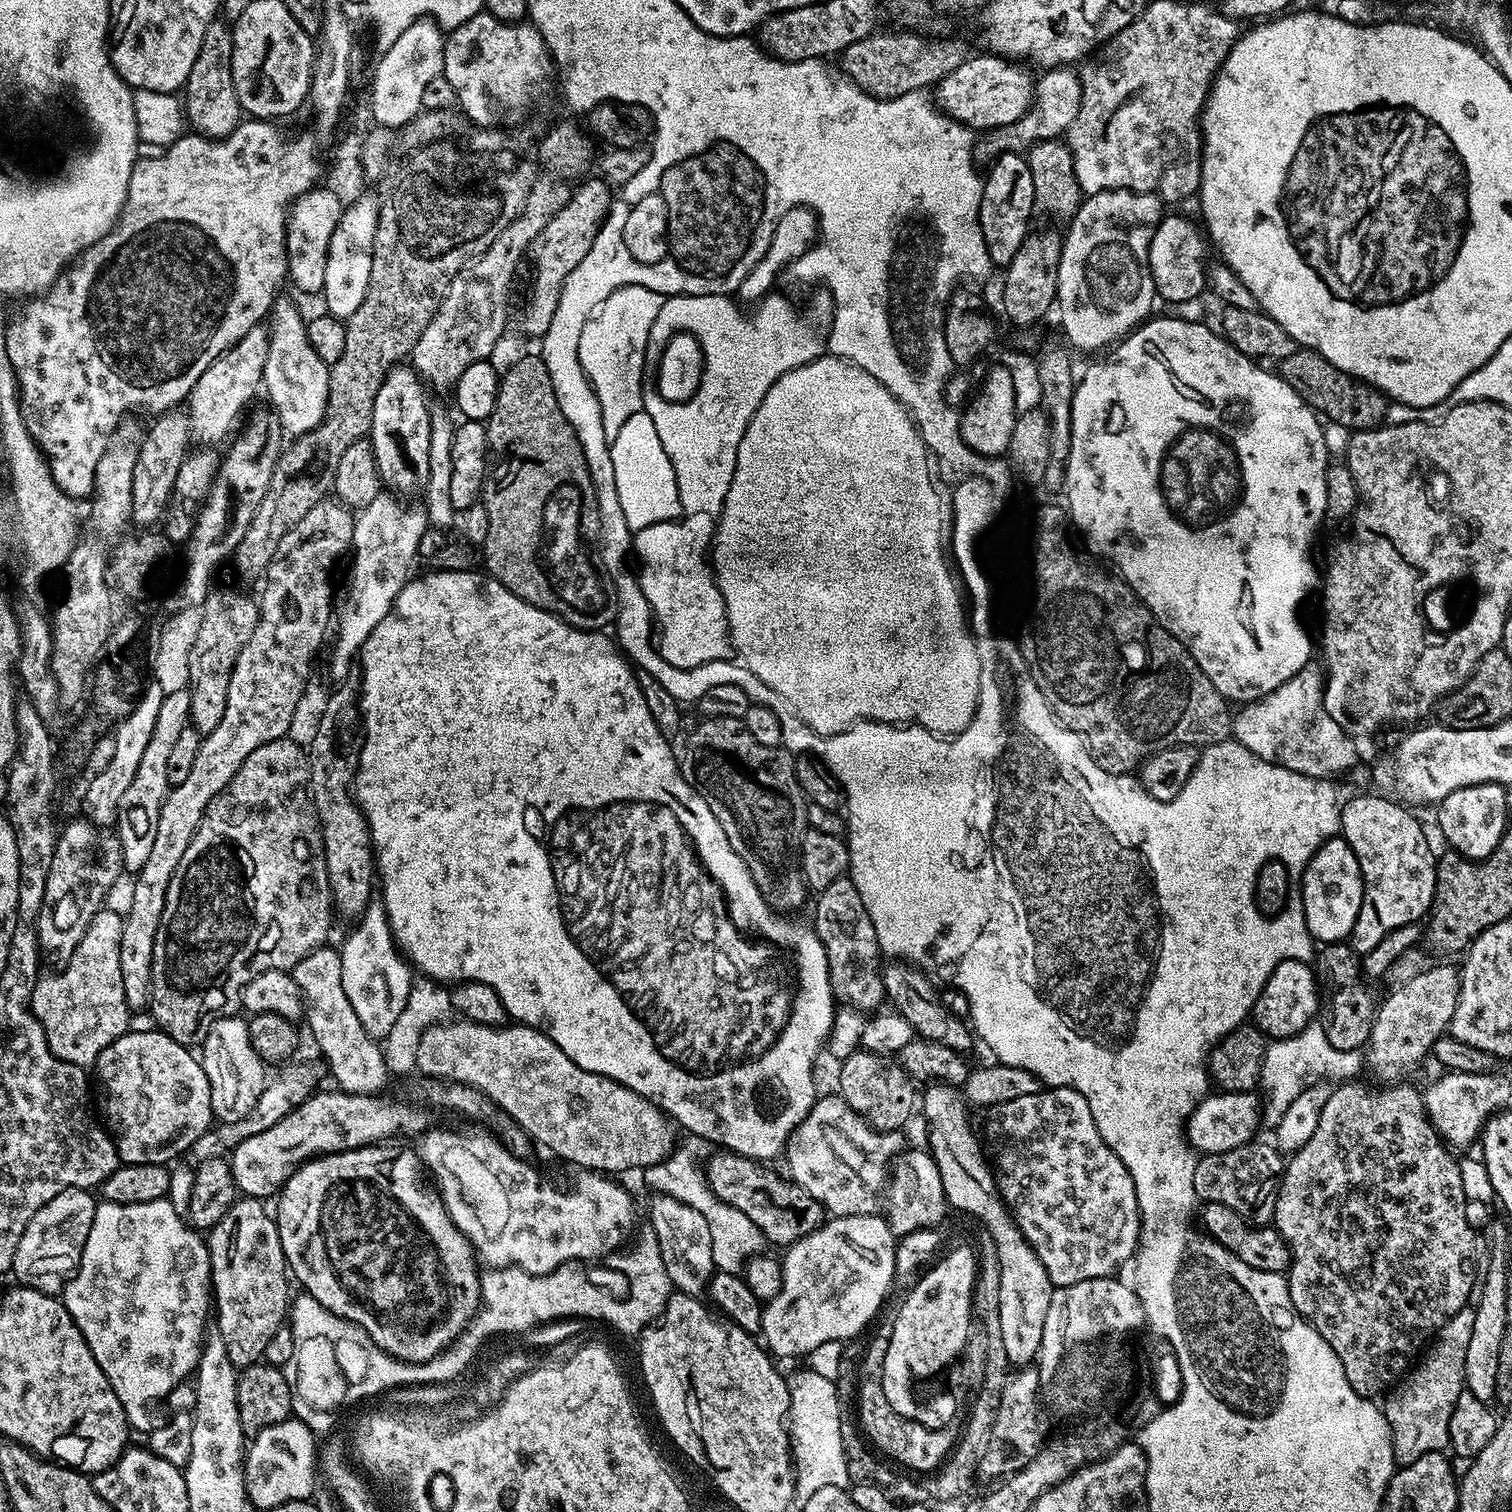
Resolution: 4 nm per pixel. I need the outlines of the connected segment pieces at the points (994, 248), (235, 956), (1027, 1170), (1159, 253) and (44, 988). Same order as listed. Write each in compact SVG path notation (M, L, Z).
M1004 152L991 161L989 172L984 176L984 193L980 203L980 225L982 236L986 238L986 248L993 265L1006 266L1014 262L1014 254L1022 250L1022 242L1030 235L1028 223L1032 220L1032 212L1036 208L1033 175L1027 159L1019 152Z
M292 738L266 742L266 746L258 746L225 788L219 792L204 812L202 822L190 838L190 846L186 846L186 854L182 854L182 862L178 862L178 870L168 887L166 906L162 910L162 922L158 926L158 934L154 938L154 958L152 959L152 998L150 1013L156 1019L155 1027L164 1032L174 1042L185 1046L199 1045L207 1036L212 1023L226 1016L236 1016L241 1011L240 994L255 976L266 970L291 970L306 954L315 948L325 947L329 943L328 931L332 928L334 905L332 887L326 870L326 854L324 839L320 829L320 819L312 801L312 789L308 783L308 754L303 747L292 741Z
M1048 1088L1038 1094L994 1104L987 1109L986 1116L988 1121L984 1132L982 1128L982 1140L990 1149L996 1189L1010 1209L1018 1230L1022 1230L1034 1254L1038 1254L1042 1266L1046 1266L1052 1285L1061 1288L1103 1276L1115 1277L1119 1273L1116 1271L1135 1257L1142 1217L1134 1178L1122 1158L1118 1158L1118 1154L1106 1146L1102 1134L1098 1134L1088 1100L1073 1088Z
M1165 215L1150 242L1150 270L1156 283L1159 299L1172 304L1184 304L1206 288L1206 259L1204 244L1206 236L1184 216Z
M108 911L96 913L72 957L57 971L60 973L53 980L41 975L32 991L32 1013L46 1034L50 1050L59 1060L82 1069L95 1065L98 1054L130 1028L120 961L124 916Z

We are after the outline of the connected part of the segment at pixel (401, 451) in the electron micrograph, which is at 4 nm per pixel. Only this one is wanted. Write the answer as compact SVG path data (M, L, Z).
M406 364L393 365L374 400L368 441L374 450L381 483L397 493L421 489L429 476L432 420L424 391L425 385L414 368Z

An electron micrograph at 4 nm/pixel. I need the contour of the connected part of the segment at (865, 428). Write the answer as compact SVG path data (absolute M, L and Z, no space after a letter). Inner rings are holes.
M825 354L818 359L812 360L806 366L798 366L770 386L766 390L766 398L762 398L762 406L750 418L750 426L746 426L746 434L742 434L742 442L738 442L738 458L734 466L734 478L730 482L730 490L724 499L724 506L718 513L718 519L714 524L714 539L710 549L710 563L716 573L716 585L720 587L720 593L724 599L724 612L728 615L728 631L732 634L732 646L744 648L744 656L748 656L746 664L752 664L756 668L756 674L763 687L768 687L770 691L777 692L790 707L793 708L794 716L802 721L806 727L812 728L820 736L836 735L852 727L857 721L880 721L892 725L920 725L928 728L929 731L939 734L942 737L952 738L971 726L972 719L976 714L976 705L980 700L982 680L980 680L980 660L982 652L978 644L968 644L964 640L964 632L960 632L960 616L956 616L956 592L952 592L952 584L948 584L948 576L944 576L944 568L940 568L940 556L936 556L936 548L912 548L912 520L916 520L916 528L920 528L920 502L932 504L930 494L926 490L924 480L919 477L916 469L916 455L913 449L906 450L906 444L911 441L910 428L916 421L912 419L911 412L901 404L878 378L874 378L866 370L862 370L851 359L835 354ZM920 552L932 552L932 560L928 560L928 572L920 572L920 564L916 564L916 556Z

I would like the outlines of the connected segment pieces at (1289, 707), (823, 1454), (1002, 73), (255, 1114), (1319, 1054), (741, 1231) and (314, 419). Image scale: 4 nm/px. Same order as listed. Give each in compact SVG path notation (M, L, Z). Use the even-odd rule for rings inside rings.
M1319 667L1303 668L1298 675L1282 682L1270 694L1259 700L1245 703L1244 708L1232 717L1232 736L1246 750L1258 754L1263 760L1280 764L1286 770L1294 770L1298 774L1306 774L1317 778L1335 777L1335 772L1344 772L1356 764L1357 741L1330 718L1324 705L1324 676Z
M802 1368L787 1377L791 1390L788 1407L789 1440L792 1446L795 1484L804 1484L804 1488L817 1488L836 1485L845 1489L850 1482L845 1448L842 1446L841 1430L844 1421L840 1416L840 1402L836 1390L837 1383L812 1369Z
M995 54L969 55L968 59L934 85L934 103L950 118L962 122L973 130L1005 128L1032 105L1034 76L1027 72L1023 63Z
M288 1062L279 1069L276 1077L274 1075L267 1081L257 1104L246 1116L236 1122L217 1123L209 1128L202 1138L195 1140L188 1149L186 1156L193 1165L202 1163L215 1156L224 1156L231 1153L237 1144L242 1143L246 1138L254 1138L254 1134L262 1134L262 1130L270 1130L282 1118L289 1116L295 1108L302 1106L311 1096L316 1095L320 1084L320 1068L316 1064L296 1064Z
M1318 1020L1312 1021L1298 1034L1290 1038L1271 1041L1266 1058L1263 1059L1261 1089L1264 1088L1265 1102L1262 1106L1263 1121L1270 1126L1279 1124L1282 1115L1290 1108L1291 1102L1298 1098L1310 1085L1321 1082L1346 1082L1365 1067L1366 1056L1361 1049L1342 1051L1330 1045L1325 1025Z
M687 1135L679 1143L679 1146L666 1159L641 1171L645 1184L651 1189L650 1192L676 1198L693 1206L709 1223L711 1246L714 1251L714 1260L719 1271L739 1273L744 1264L753 1256L757 1255L765 1245L764 1236L754 1226L746 1214L734 1209L728 1203L722 1203L710 1190L703 1173L698 1166L698 1158L707 1159L711 1155L712 1146L706 1139L700 1136Z
M277 299L270 313L270 350L266 354L263 391L272 399L271 407L280 419L281 429L295 438L314 430L324 420L330 390L330 365L318 358L318 350L310 346L308 325L300 317L292 300Z

